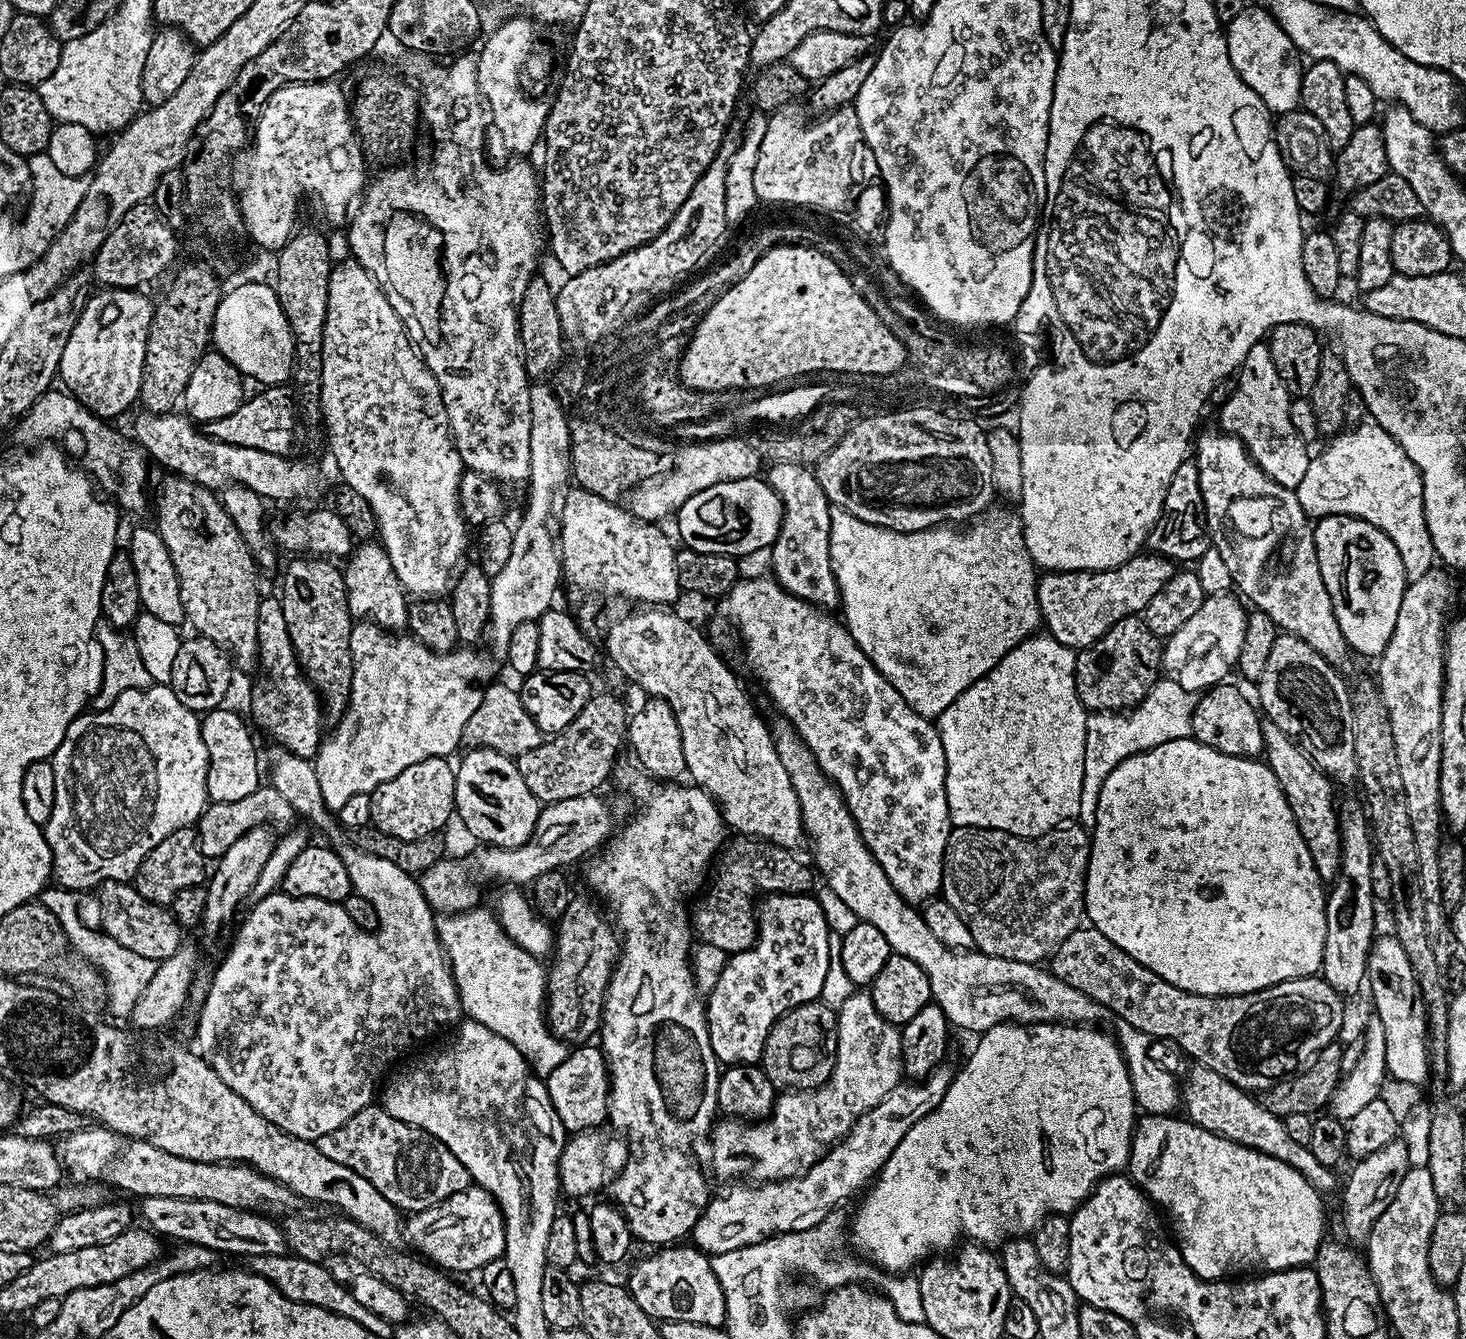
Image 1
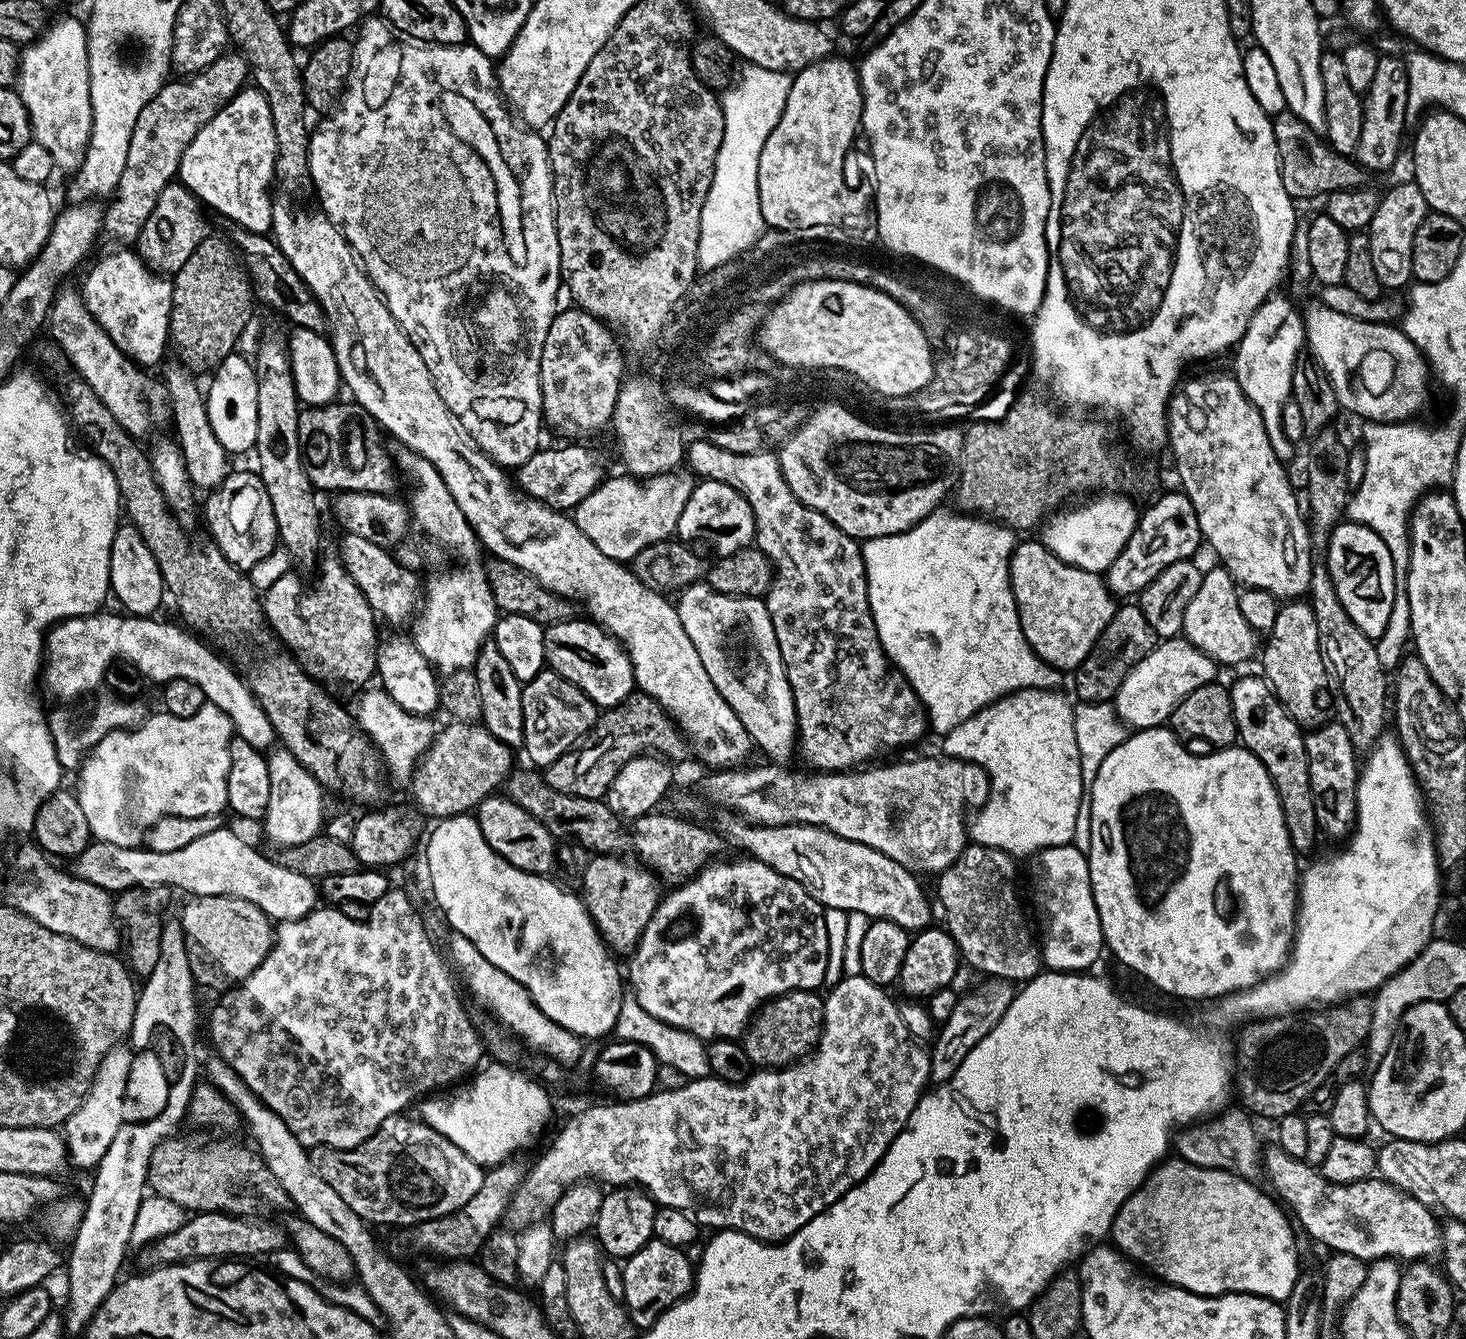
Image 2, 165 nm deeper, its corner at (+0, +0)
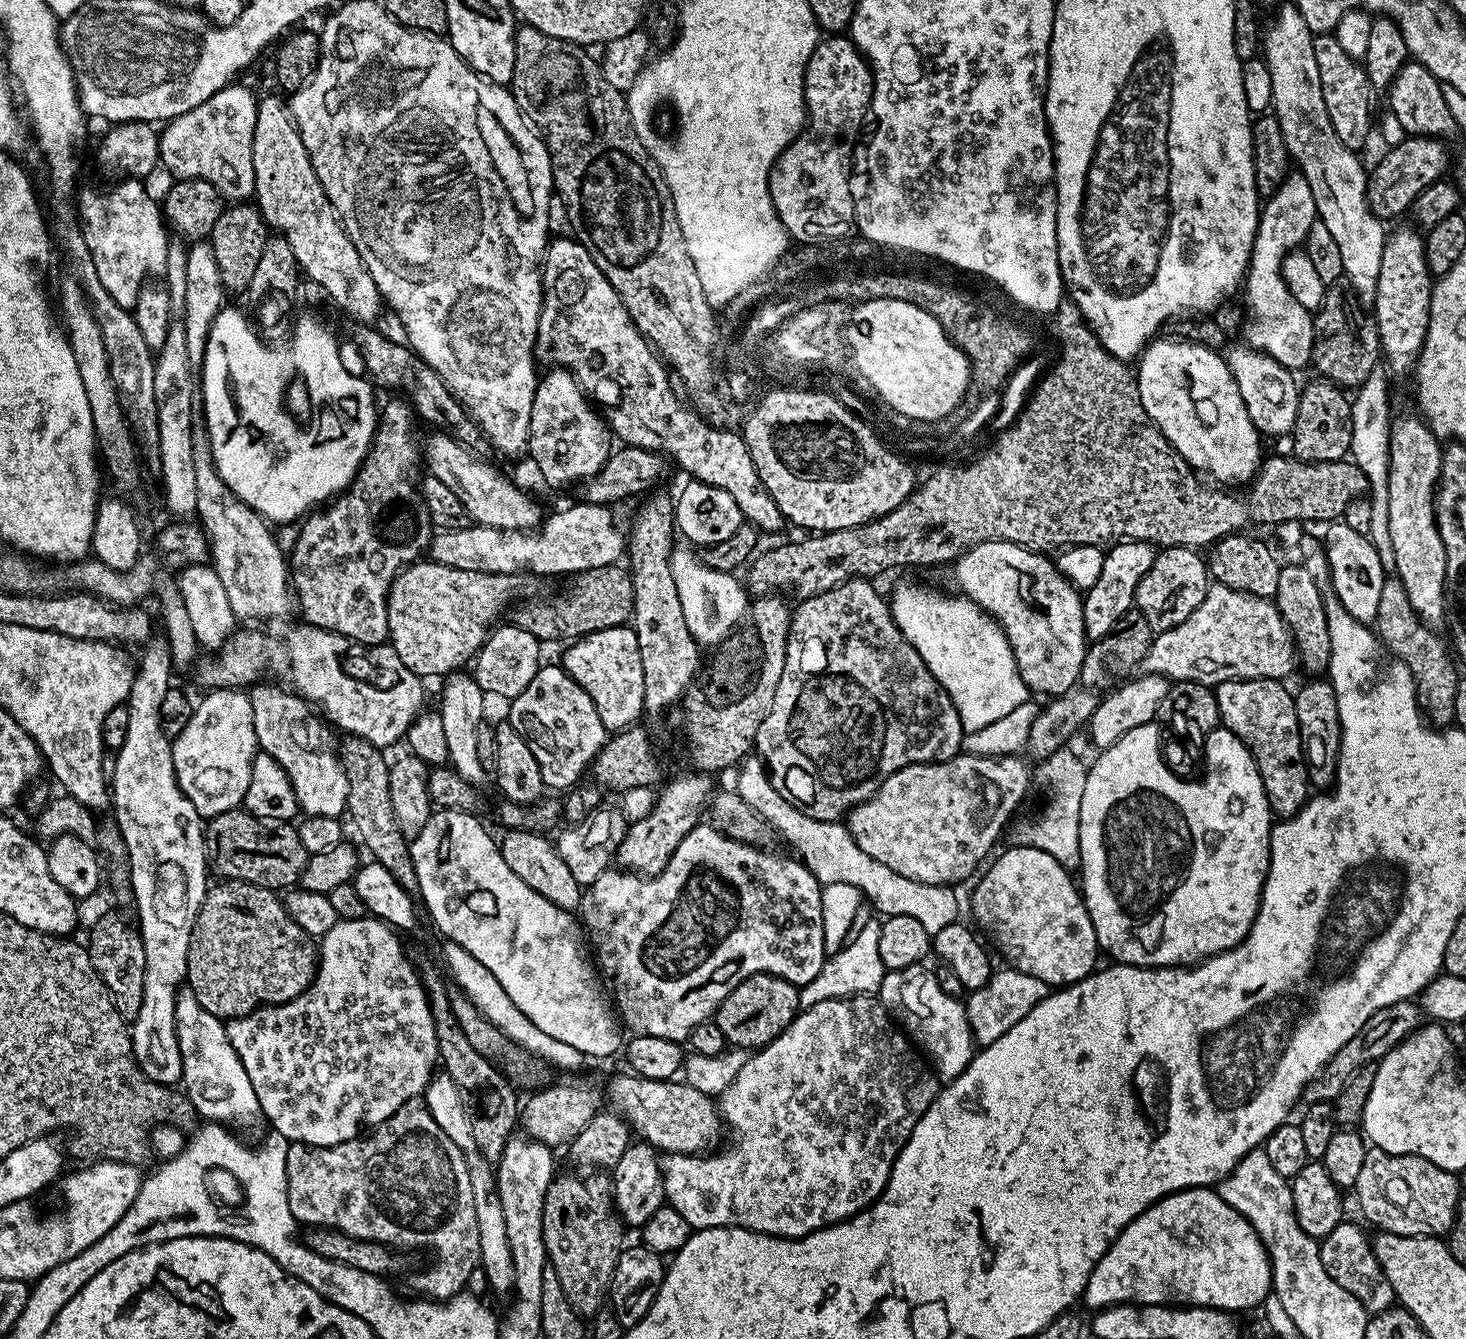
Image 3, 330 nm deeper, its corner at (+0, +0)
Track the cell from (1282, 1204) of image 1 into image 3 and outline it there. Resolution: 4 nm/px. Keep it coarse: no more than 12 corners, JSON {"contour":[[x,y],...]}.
{"contour":[[1219,1191],[1172,1192],[1082,1300],[1259,1309],[1272,1264]]}

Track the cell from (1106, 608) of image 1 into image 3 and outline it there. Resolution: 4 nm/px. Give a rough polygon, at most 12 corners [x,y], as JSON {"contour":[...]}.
{"contour":[[987,540],[955,561],[1029,693],[1077,687],[1081,589],[1045,553]]}

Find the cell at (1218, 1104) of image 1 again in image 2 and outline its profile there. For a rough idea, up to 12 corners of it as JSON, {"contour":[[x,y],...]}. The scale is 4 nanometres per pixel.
{"contour":[[1279,1146],[1265,1177],[1302,1232],[1365,1262],[1424,1262],[1441,1221],[1383,1178],[1335,1184]]}

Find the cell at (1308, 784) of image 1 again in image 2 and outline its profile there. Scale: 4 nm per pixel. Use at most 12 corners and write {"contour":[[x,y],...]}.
{"contour":[[1263,675],[1230,684],[1239,743],[1266,766],[1292,848],[1321,835],[1305,733]]}

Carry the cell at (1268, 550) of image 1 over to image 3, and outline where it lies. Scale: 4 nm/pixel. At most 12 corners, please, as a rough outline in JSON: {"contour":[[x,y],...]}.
{"contour":[[1153,339],[1134,368],[1173,450],[1217,485],[1262,463],[1219,351]]}

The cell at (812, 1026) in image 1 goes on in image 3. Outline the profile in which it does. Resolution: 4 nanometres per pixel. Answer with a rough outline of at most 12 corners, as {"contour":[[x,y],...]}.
{"contour":[[763,972],[714,1017],[729,1045],[765,1048],[801,1011],[800,988]]}

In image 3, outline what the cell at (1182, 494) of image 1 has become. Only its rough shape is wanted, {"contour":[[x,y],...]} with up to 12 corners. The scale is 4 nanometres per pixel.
{"contour":[[1121,540],[1083,593],[1084,634],[1107,634],[1133,611],[1157,549]]}

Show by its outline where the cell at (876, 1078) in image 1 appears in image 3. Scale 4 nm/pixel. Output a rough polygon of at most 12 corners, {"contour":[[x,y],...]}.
{"contour":[[875,995],[809,1004],[661,1159],[693,1230],[884,1192],[941,1081]]}

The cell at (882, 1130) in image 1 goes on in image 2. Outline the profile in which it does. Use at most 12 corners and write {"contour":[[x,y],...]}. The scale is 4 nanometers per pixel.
{"contour":[[1007,980],[957,999],[930,1044],[943,1082],[998,1026],[1017,989]]}

